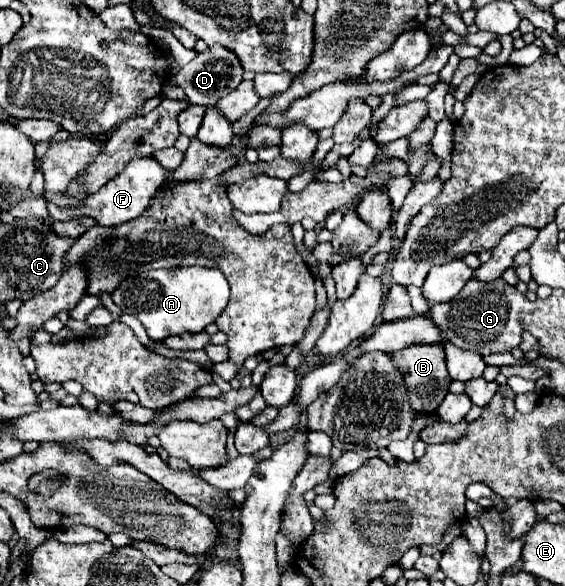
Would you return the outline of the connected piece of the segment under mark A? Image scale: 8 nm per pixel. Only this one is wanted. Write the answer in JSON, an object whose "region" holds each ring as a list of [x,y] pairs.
{"region":[[[170,268],[170,270],[148,270],[134,278],[134,282],[122,282],[112,300],[122,312],[136,316],[152,340],[164,340],[168,336],[180,336],[184,332],[202,332],[214,322],[226,308],[230,298],[230,286],[226,276],[218,268]]]}

